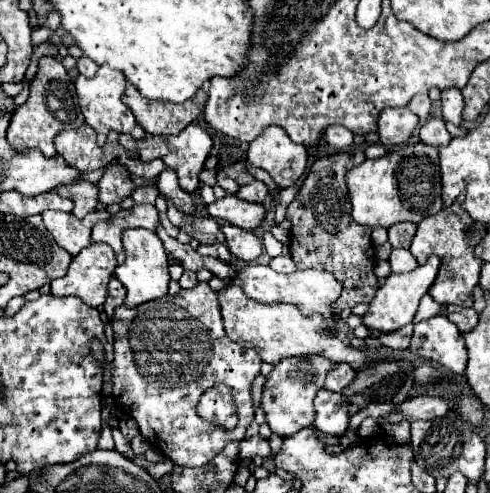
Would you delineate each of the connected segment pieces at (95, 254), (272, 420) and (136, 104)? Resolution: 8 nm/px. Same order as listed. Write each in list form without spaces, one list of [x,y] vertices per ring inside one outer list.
[[[93,242],[89,248],[83,248],[71,262],[69,270],[67,270],[67,276],[63,278],[57,278],[51,282],[51,294],[53,296],[77,296],[81,298],[85,304],[97,308],[101,304],[105,304],[105,298],[107,298],[107,284],[109,284],[109,278],[113,276],[113,270],[117,266],[117,260],[115,260],[115,252],[107,246],[107,244],[97,244]]]
[[[293,356],[293,358],[283,358],[277,366],[273,366],[263,386],[263,398],[261,398],[265,422],[269,424],[273,434],[287,438],[299,432],[301,428],[313,424],[315,420],[313,398],[323,388],[323,380],[331,368],[335,368],[335,362],[327,360],[325,356]]]
[[[127,84],[123,92],[123,104],[131,108],[137,122],[147,134],[179,134],[187,124],[191,124],[205,108],[207,92],[199,90],[191,100],[183,104],[147,100],[139,94],[133,84]]]

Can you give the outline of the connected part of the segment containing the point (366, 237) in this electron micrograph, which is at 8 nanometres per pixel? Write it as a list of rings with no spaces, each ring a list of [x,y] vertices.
[[[357,148],[351,152],[337,152],[333,156],[319,158],[313,162],[301,190],[287,210],[287,220],[293,222],[289,250],[297,268],[327,270],[343,284],[341,298],[333,306],[335,314],[341,314],[359,302],[369,304],[379,288],[379,280],[373,274],[375,248],[371,242],[371,228],[361,226],[351,218],[351,202],[345,184],[345,174],[363,160],[365,154]]]

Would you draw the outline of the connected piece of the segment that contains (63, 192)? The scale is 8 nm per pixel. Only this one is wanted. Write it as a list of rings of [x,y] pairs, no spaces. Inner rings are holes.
[[[79,180],[75,184],[69,184],[69,186],[59,186],[57,188],[57,194],[63,196],[63,198],[69,198],[75,202],[75,208],[73,208],[73,214],[77,218],[85,218],[85,214],[89,214],[91,210],[95,210],[97,206],[97,196],[99,196],[99,188],[91,182],[85,182],[85,180]]]

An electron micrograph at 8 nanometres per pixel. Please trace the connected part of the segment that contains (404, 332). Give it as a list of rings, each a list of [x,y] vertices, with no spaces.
[[[407,324],[391,334],[381,334],[379,340],[385,348],[391,350],[407,350],[409,348],[409,340],[411,340],[411,332],[413,332],[413,324]]]

